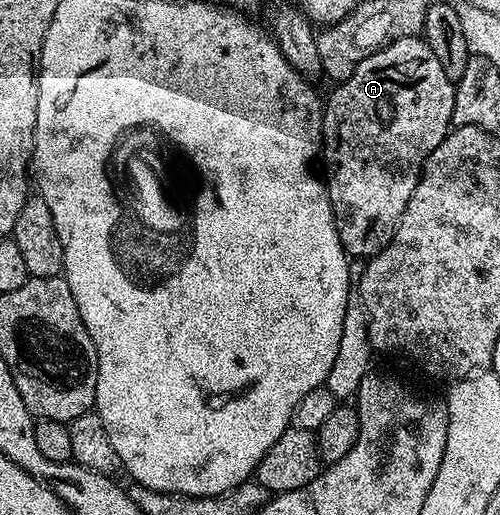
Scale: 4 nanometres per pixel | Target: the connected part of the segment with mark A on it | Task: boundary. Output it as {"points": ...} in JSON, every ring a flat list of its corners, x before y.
{"points":[[408,36,363,58,353,73,334,88,337,89,330,94,329,100,327,96,323,104,321,138,323,156,325,152,324,179,335,226,339,230,339,242,350,258,378,256,393,241,403,210,407,210,407,202,411,202,411,194,421,177,425,159,451,131,455,84,447,78,447,74,443,74,439,58,431,54,424,39]]}

